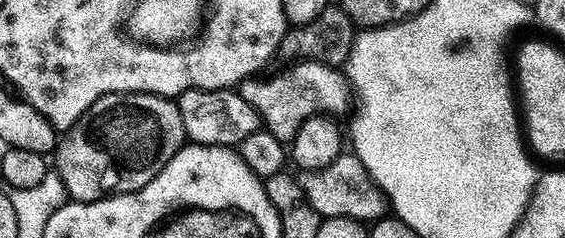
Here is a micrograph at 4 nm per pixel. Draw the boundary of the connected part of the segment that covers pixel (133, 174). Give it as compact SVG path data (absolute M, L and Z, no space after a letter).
M112 93L103 95L87 107L87 111L70 129L64 130L55 150L55 172L63 179L66 194L74 201L98 201L114 193L134 193L141 189L186 144L183 115L179 115L176 100L156 97L150 93Z

